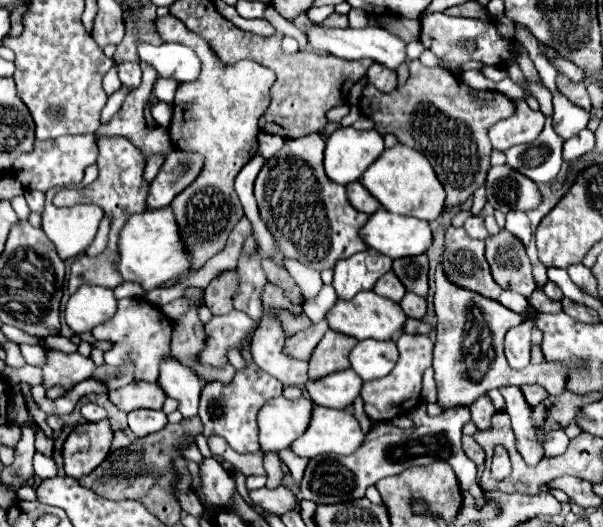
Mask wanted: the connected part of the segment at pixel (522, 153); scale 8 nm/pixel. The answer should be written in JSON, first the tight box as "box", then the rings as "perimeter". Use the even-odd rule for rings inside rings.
{"box":[506,118,564,182],"perimeter":[[[548,118],[544,130],[534,142],[506,150],[508,166],[534,182],[552,182],[562,166],[562,144],[564,140],[554,132],[552,120]]]}

